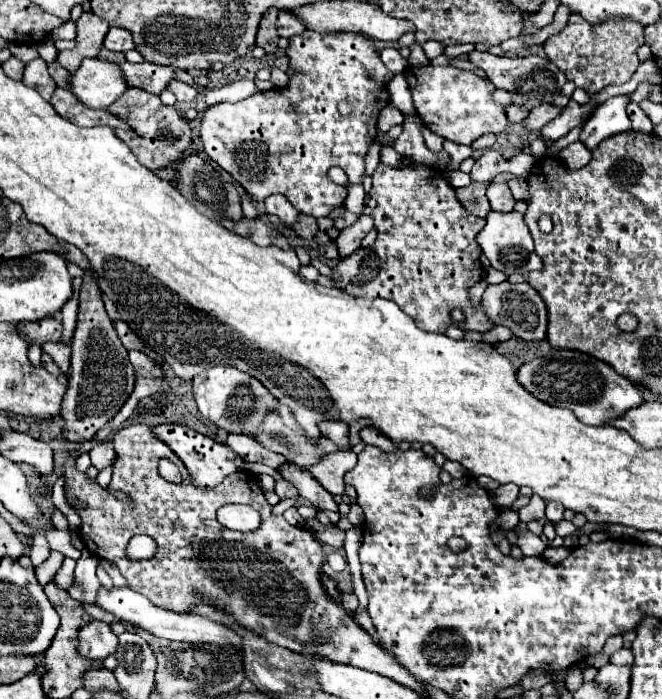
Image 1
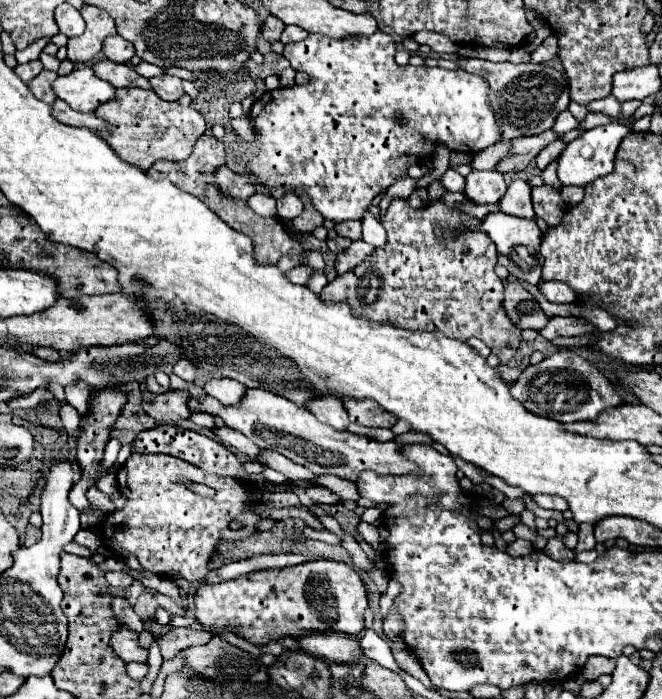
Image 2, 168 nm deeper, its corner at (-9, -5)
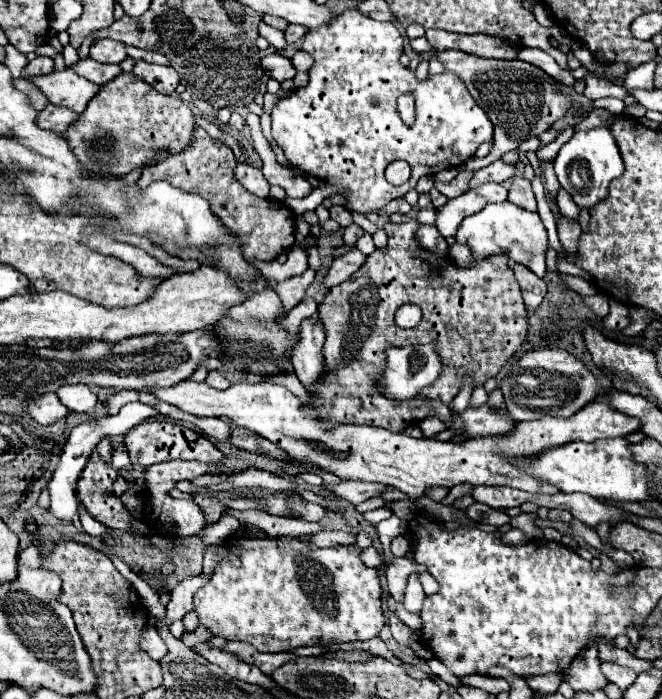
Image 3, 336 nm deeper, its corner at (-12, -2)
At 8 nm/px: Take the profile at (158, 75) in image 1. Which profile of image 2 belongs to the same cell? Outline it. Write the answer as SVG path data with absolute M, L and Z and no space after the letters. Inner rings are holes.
M101 60L97 64L93 64L93 70L99 78L107 80L109 84L113 84L115 88L127 88L127 86L137 86L137 88L145 88L151 90L149 86L149 78L139 76L135 70L131 70L125 64L113 64L109 60Z

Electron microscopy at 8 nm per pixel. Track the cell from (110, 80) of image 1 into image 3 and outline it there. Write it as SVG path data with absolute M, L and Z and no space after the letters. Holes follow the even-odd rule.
M72 69L64 71L52 71L48 75L32 77L32 83L40 87L40 91L46 95L48 103L58 107L68 107L76 113L82 113L88 105L88 101L98 93L100 85L86 81L84 77L76 75Z

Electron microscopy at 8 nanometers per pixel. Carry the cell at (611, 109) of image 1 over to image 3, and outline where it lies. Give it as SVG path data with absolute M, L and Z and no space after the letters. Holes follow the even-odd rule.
M598 127L574 133L574 137L560 149L558 157L554 159L554 171L560 181L560 187L572 197L578 209L590 211L592 207L596 207L596 203L600 203L600 199L608 197L610 181L622 175L624 163L610 129Z

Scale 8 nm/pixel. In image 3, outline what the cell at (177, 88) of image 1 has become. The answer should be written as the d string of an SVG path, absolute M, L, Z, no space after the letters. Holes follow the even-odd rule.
M134 61L134 69L132 73L136 73L140 79L144 79L146 83L150 83L156 91L164 93L164 95L172 95L180 83L178 73L172 67L164 67L164 65L154 65L148 61Z

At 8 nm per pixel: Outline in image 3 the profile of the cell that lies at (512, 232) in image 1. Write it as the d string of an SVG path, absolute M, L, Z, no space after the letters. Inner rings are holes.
M510 201L486 205L480 213L466 217L456 233L456 239L458 243L468 245L476 259L488 259L492 255L506 255L512 261L526 265L538 277L544 277L546 273L546 249L548 249L546 227L542 225L540 215L536 211L520 209Z

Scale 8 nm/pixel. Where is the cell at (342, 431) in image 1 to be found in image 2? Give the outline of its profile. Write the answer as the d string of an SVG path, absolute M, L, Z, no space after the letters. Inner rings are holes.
M327 396L327 398L317 398L309 404L309 410L313 412L313 416L327 424L327 426L333 426L335 430L347 430L349 426L349 414L347 410L343 408L341 400L333 398L333 396Z

